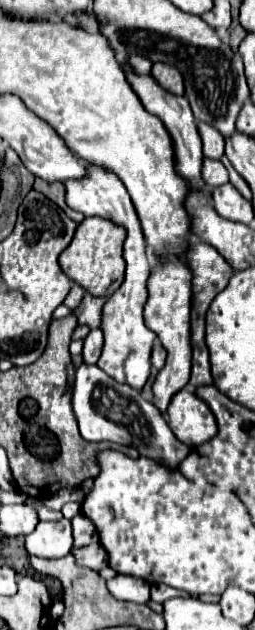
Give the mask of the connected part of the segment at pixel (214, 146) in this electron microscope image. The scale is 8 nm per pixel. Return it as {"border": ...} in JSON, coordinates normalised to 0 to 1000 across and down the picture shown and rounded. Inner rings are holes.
{"border":[[[780,194],[780,213],[788,213],[788,222],[796,222],[796,248],[859,254],[875,248],[875,216],[867,216],[867,210],[851,203],[804,197],[804,194]]]}

